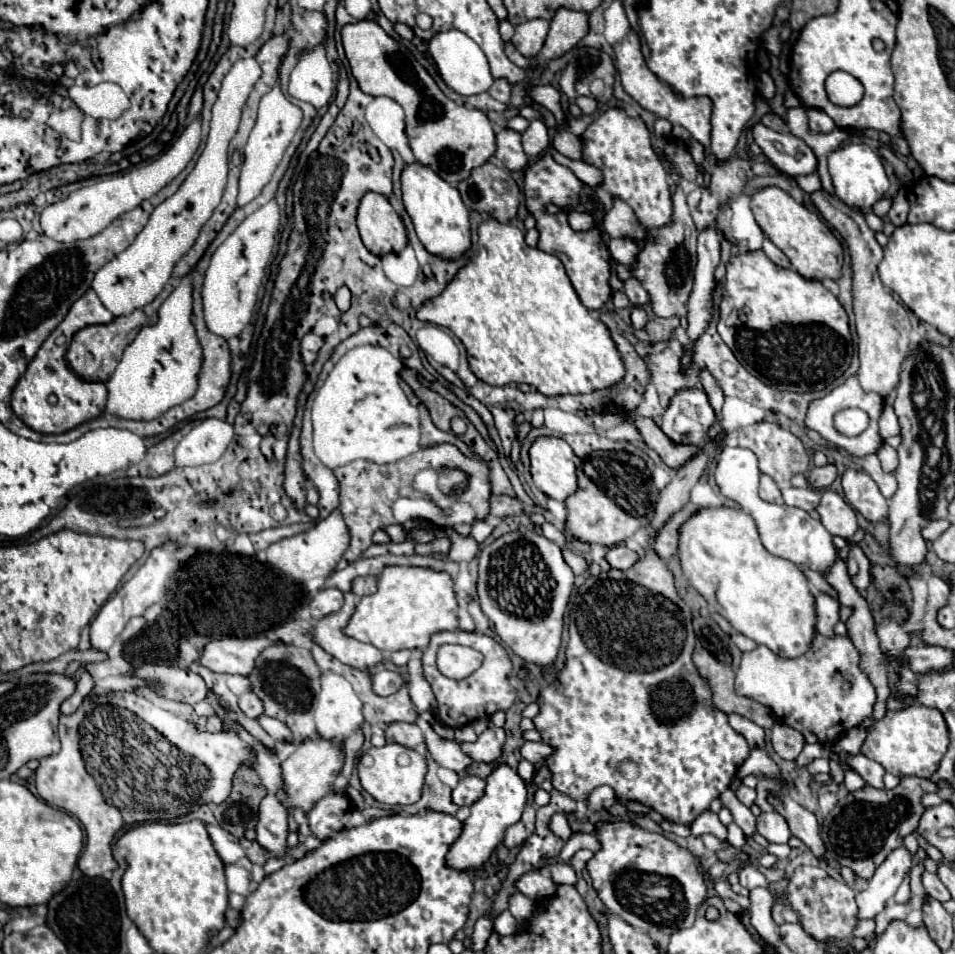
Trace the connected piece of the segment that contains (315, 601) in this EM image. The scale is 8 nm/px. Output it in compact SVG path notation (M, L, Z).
M321 589L311 599L311 615L315 619L321 619L329 613L335 613L343 605L343 593L337 589Z

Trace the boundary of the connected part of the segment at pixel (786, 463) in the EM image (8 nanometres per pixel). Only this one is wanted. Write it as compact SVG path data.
M763 421L763 423L755 423L755 425L747 427L747 429L743 429L739 433L739 447L751 449L757 455L757 459L759 459L761 473L769 475L779 485L781 483L789 483L793 475L805 473L809 469L809 453L803 447L801 439L797 435L793 435L791 431L783 429L779 423Z

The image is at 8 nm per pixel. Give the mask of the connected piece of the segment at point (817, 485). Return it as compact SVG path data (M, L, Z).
M835 465L815 467L815 469L811 469L809 475L807 475L809 485L811 485L813 489L819 489L819 491L827 489L835 479L837 479L837 469L835 469Z

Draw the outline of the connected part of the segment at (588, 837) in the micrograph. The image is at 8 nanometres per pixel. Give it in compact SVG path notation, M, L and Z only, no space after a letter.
M578 831L572 833L571 839L564 844L560 857L563 861L569 862L572 856L580 849L588 849L595 854L600 848L601 845L594 835Z

